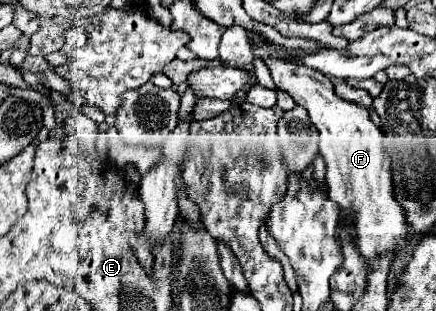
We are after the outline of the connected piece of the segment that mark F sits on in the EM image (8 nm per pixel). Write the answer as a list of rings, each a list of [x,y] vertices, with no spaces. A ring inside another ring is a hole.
[[[252,44],[254,54],[264,60],[278,90],[290,94],[298,106],[304,106],[312,124],[320,132],[320,154],[326,162],[328,198],[342,210],[342,220],[354,218],[356,246],[368,264],[376,262],[384,252],[398,252],[406,246],[406,218],[402,206],[394,198],[390,156],[384,150],[380,128],[370,120],[370,112],[358,104],[346,102],[334,94],[332,82],[318,70],[282,56],[272,56]]]

